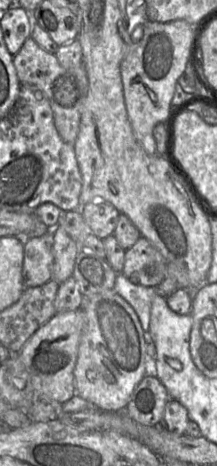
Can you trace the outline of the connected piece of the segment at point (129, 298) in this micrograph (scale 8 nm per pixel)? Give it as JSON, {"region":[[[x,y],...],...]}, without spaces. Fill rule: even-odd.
{"region":[[[118,273],[114,290],[124,298],[135,310],[145,334],[150,328],[150,311],[153,298],[157,294],[157,286],[142,286],[132,283],[122,273]]]}

